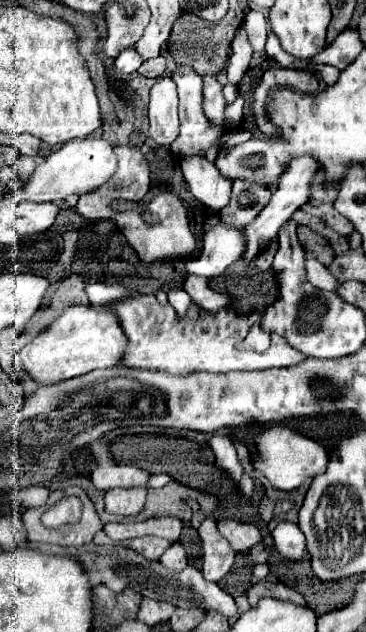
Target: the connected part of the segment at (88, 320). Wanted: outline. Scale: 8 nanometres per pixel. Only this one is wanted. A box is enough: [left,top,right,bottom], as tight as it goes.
[20,304,126,384]

